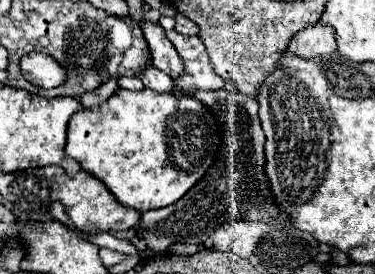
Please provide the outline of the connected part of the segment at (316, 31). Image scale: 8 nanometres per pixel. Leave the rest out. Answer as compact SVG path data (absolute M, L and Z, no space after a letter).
M318 21L316 25L310 25L308 29L302 29L294 35L294 39L288 45L290 53L296 53L304 59L312 59L318 55L328 55L336 51L336 37L334 29L330 25L324 25Z

